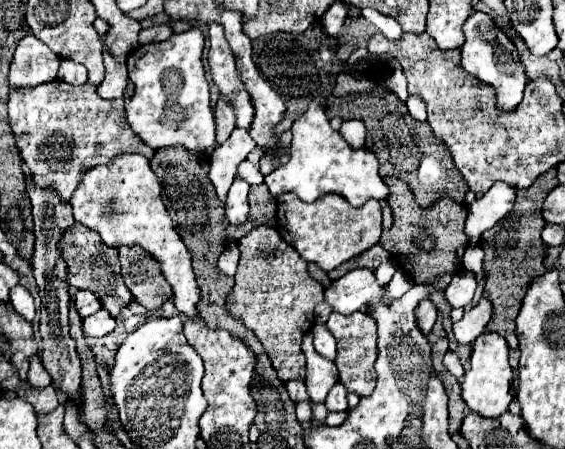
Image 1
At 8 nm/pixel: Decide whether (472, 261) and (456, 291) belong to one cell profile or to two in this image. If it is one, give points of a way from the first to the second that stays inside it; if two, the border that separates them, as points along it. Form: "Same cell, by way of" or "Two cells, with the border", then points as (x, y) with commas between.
Two cells, with the border (463, 268), (469, 270), (469, 272), (472, 272), (476, 278), (477, 288), (470, 306)

